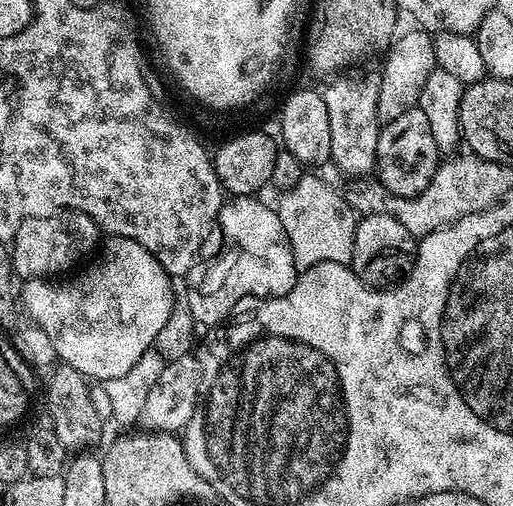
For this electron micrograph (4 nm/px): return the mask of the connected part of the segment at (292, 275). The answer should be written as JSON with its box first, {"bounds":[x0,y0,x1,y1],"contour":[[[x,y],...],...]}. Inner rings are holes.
{"bounds":[183,195,299,326],"contour":[[[256,195],[235,196],[222,203],[221,213],[217,215],[219,232],[221,228],[221,240],[225,243],[221,248],[221,253],[206,268],[194,266],[188,276],[184,277],[185,299],[183,299],[183,304],[189,308],[197,326],[203,326],[203,324],[217,326],[228,321],[230,319],[229,311],[240,300],[245,300],[248,296],[257,296],[256,298],[285,296],[295,286],[299,267],[293,257],[278,209],[272,203],[271,205],[264,204],[263,201],[257,199],[261,198]]]}

